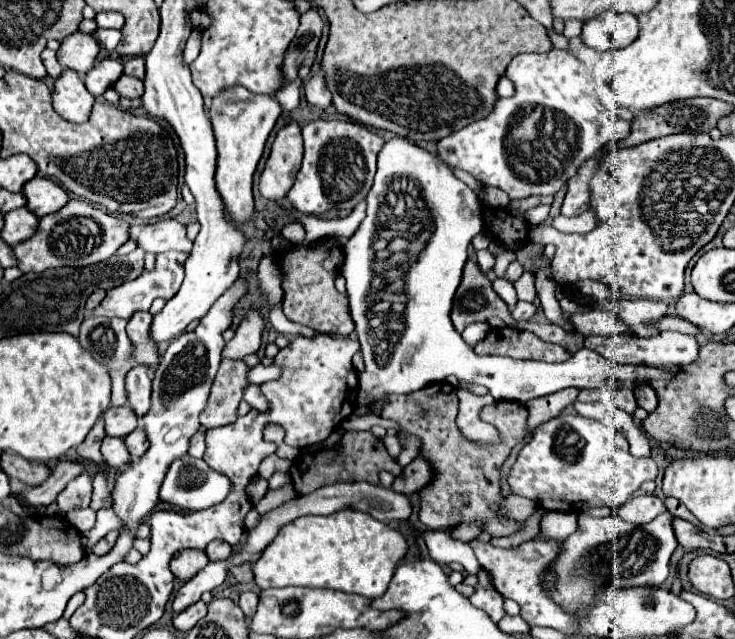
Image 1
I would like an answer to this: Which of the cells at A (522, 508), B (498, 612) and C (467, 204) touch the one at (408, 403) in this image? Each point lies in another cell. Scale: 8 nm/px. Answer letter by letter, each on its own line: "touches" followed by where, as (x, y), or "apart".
A: touches (505, 514)
B: apart
C: touches (414, 390)

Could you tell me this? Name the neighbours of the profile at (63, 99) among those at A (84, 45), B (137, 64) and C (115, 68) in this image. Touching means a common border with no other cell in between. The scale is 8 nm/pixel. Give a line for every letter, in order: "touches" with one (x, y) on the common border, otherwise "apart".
A: touches (73, 70)
B: apart
C: touches (87, 89)

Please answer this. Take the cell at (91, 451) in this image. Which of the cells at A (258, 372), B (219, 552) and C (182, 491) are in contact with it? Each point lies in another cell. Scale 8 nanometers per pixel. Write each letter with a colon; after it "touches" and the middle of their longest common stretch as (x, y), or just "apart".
A: apart
B: apart
C: apart

